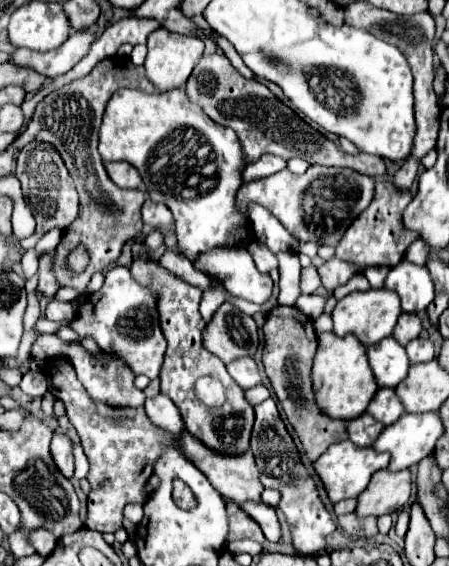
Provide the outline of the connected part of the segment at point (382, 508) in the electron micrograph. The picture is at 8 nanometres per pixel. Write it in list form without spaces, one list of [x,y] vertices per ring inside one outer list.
[[[381,469],[371,477],[367,489],[359,493],[355,513],[359,517],[391,515],[407,503],[409,495],[411,495],[411,473],[407,469],[397,473]]]

